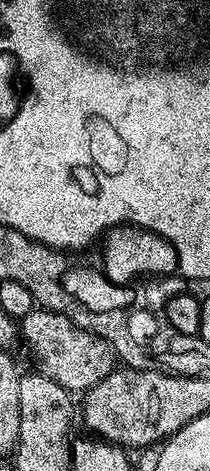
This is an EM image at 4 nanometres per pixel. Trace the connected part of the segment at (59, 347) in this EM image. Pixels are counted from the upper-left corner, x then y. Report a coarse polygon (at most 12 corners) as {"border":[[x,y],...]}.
{"border":[[37,306],[19,321],[39,371],[69,394],[117,367],[110,342]]}

